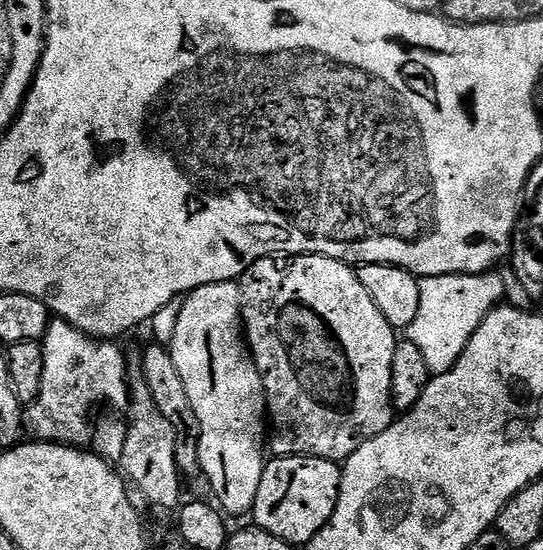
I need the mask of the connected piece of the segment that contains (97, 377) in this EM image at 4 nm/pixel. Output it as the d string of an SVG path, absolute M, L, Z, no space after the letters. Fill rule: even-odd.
M53 318L49 321L49 328L45 331L43 339L40 341L41 349L44 352L43 364L43 382L39 386L39 394L33 399L33 403L28 405L23 412L23 428L26 433L30 432L32 439L37 442L52 442L54 444L72 444L74 446L85 446L92 441L93 424L89 420L89 411L93 406L103 400L107 400L113 407L128 409L129 406L129 365L127 363L126 353L121 353L120 343L114 342L109 338L94 338L86 332L81 332L80 329L74 328L72 324L68 324L66 320Z

